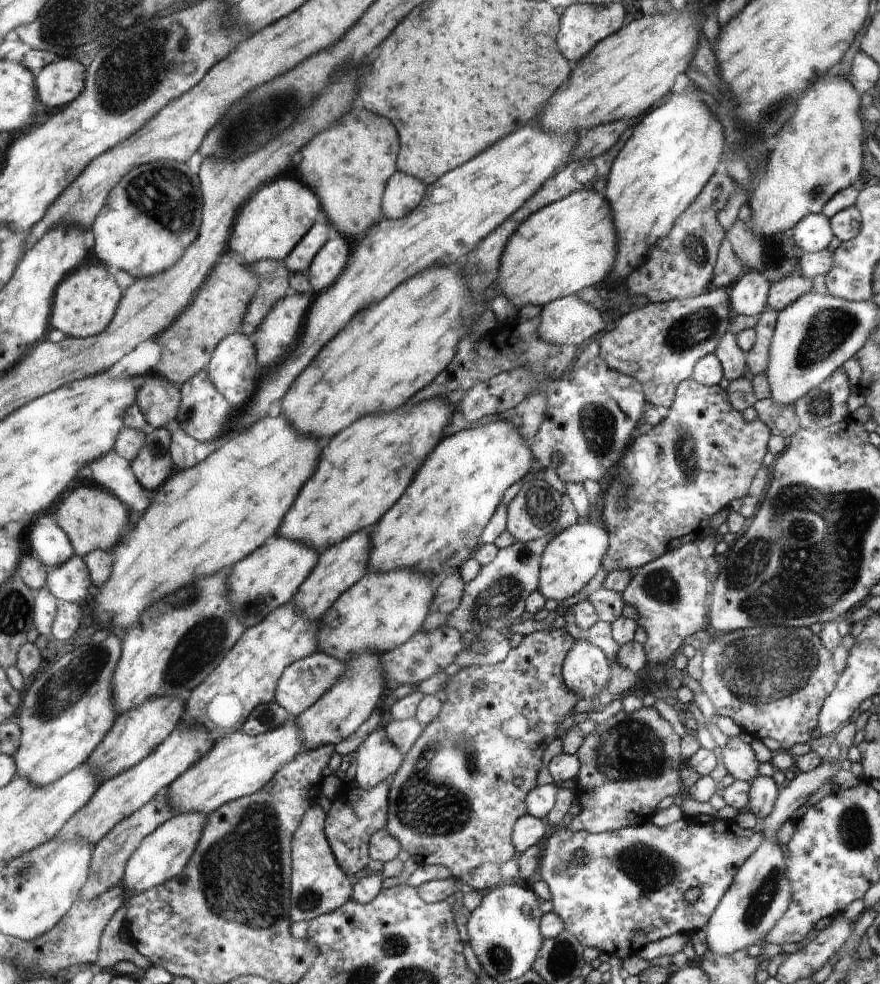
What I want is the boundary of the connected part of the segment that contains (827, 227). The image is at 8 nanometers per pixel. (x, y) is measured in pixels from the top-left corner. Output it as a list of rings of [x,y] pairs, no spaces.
[[[823,213],[808,214],[790,233],[805,253],[817,253],[827,249],[834,238],[829,218]]]

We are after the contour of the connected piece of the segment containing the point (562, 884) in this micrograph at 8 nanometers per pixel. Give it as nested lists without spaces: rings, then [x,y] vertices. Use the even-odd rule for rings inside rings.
[[[686,816],[670,826],[659,827],[650,822],[605,833],[576,832],[562,825],[543,842],[540,876],[548,884],[553,911],[564,922],[565,930],[574,934],[583,947],[598,948],[618,964],[638,953],[648,942],[705,928],[740,866],[762,844],[762,834],[752,829],[736,834],[736,825],[734,820],[717,818],[710,824],[698,823]],[[694,887],[700,888],[701,894],[691,904],[684,899],[684,892]]]

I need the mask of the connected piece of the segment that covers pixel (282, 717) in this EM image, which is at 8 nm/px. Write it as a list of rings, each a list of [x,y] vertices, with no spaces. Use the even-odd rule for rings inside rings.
[[[274,700],[259,705],[251,716],[242,722],[241,730],[244,734],[258,736],[258,734],[266,734],[270,730],[284,726],[284,722],[287,720],[294,721],[295,717]]]

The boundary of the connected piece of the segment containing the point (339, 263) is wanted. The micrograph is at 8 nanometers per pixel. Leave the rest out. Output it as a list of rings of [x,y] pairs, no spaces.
[[[340,234],[328,239],[326,245],[316,254],[315,261],[306,273],[308,275],[313,295],[324,293],[342,276],[344,266],[347,266],[348,246]]]

